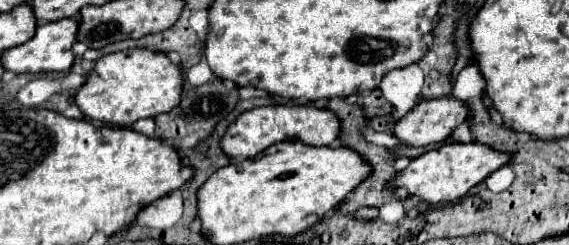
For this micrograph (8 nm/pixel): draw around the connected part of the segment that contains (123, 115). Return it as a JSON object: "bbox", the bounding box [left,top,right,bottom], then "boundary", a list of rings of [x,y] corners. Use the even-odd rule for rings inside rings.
{"bbox":[76,49,182,127],"boundary":[[[128,49],[104,55],[94,71],[88,73],[86,83],[76,93],[76,103],[84,115],[96,123],[110,123],[130,127],[138,119],[156,117],[180,105],[182,97],[182,67],[172,63],[166,53],[154,49]]]}

